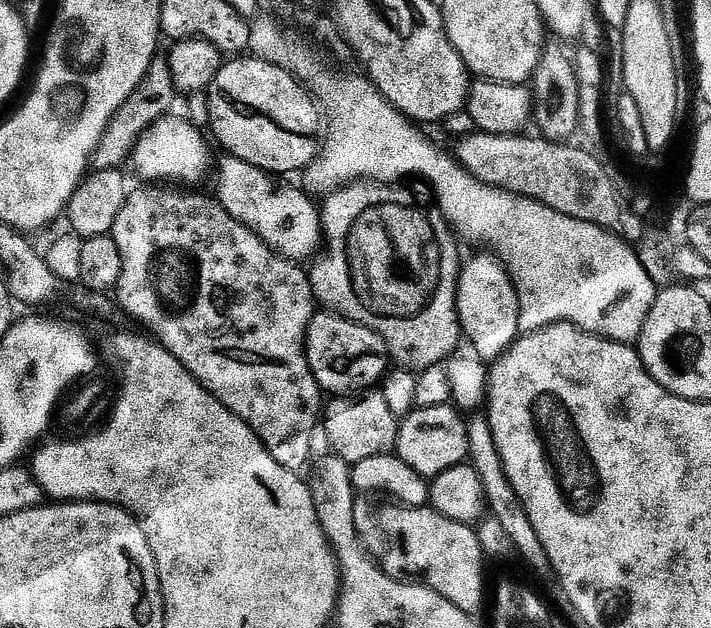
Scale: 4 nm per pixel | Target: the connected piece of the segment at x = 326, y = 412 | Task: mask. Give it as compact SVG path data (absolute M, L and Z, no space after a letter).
M369 390L351 396L341 396L329 399L322 412L322 427L326 430L329 449L335 455L342 457L350 465L366 462L366 458L387 456L395 449L396 435L400 432L398 418L386 406L386 400L380 390Z

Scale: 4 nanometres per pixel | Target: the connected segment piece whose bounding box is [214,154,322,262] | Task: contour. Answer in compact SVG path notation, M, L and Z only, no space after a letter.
M224 154L221 155L220 169L216 172L216 192L214 191L215 199L223 206L224 209L231 214L238 222L242 222L242 226L246 226L252 232L257 232L266 242L266 246L270 246L279 256L287 256L293 262L303 261L303 256L312 251L315 246L317 249L318 243L322 238L322 229L320 227L320 213L317 205L312 205L312 200L300 188L291 188L288 184L279 184L277 177L271 172L263 172L258 166L250 166L250 162L242 162L242 158L234 158L233 156Z

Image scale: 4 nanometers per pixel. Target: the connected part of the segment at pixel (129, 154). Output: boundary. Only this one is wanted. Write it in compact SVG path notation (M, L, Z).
M157 58L152 61L150 70L138 86L138 90L134 90L134 94L130 98L126 98L126 102L122 102L118 114L114 114L114 118L110 118L92 155L91 167L96 172L114 172L123 169L125 167L123 164L127 160L129 163L133 159L140 139L173 111L172 103L175 100L178 100L178 93L170 78L168 61L164 58Z

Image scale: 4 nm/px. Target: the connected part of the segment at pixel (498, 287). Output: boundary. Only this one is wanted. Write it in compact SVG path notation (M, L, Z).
M495 254L472 256L463 261L460 279L456 285L456 312L460 316L460 330L465 341L472 343L471 351L485 362L495 362L507 352L521 335L520 303L512 275L505 268L503 260Z

